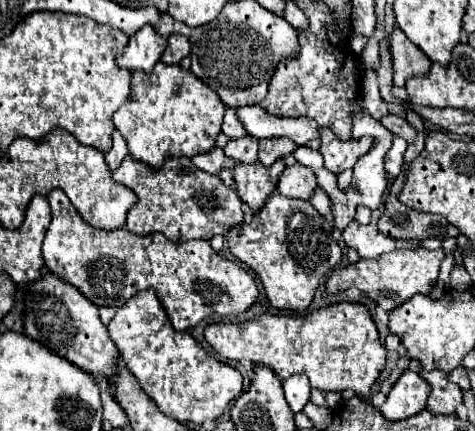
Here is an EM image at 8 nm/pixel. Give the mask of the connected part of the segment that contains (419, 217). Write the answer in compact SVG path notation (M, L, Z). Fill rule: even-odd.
M403 168L403 172L395 179L385 204L385 212L377 224L379 232L383 236L391 236L397 240L417 240L417 242L425 238L439 238L439 240L457 238L459 230L455 230L455 226L451 226L443 216L415 212L411 208L407 210L407 206L399 202L397 194L403 188L406 174L407 168Z

